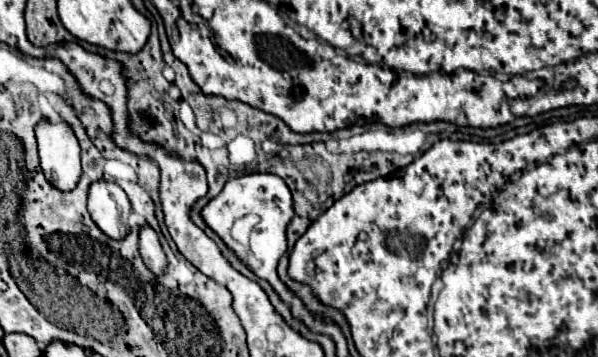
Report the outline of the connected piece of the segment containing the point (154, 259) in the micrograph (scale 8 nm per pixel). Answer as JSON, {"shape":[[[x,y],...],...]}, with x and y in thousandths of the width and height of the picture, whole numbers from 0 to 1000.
{"shape":[[[236,633],[232,644],[232,706],[253,762],[266,768],[276,751],[276,706],[266,678],[266,655],[253,633]]]}

